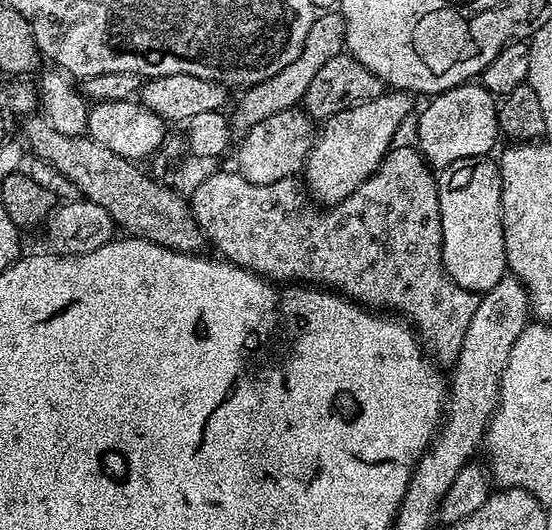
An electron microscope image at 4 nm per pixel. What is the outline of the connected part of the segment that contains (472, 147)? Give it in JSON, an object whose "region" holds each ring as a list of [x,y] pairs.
{"region":[[[470,82],[468,84],[460,84],[455,86],[451,90],[446,92],[439,92],[436,96],[432,97],[428,101],[429,105],[425,109],[420,109],[419,115],[417,116],[417,142],[416,147],[419,149],[422,156],[425,157],[425,163],[429,165],[430,168],[434,170],[440,170],[447,167],[451,162],[459,162],[459,158],[475,158],[476,156],[488,156],[494,150],[493,147],[497,144],[497,136],[502,135],[501,128],[497,125],[497,109],[499,107],[498,101],[495,99],[492,92],[489,92],[486,88],[482,86],[480,82]]]}

